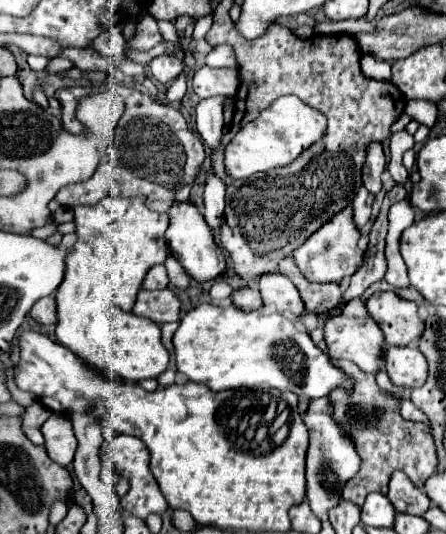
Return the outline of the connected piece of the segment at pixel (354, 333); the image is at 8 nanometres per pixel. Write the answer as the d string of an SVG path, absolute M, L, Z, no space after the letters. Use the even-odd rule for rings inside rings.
M333 315L327 319L325 341L331 359L347 359L367 373L377 373L383 357L383 331L373 319Z

